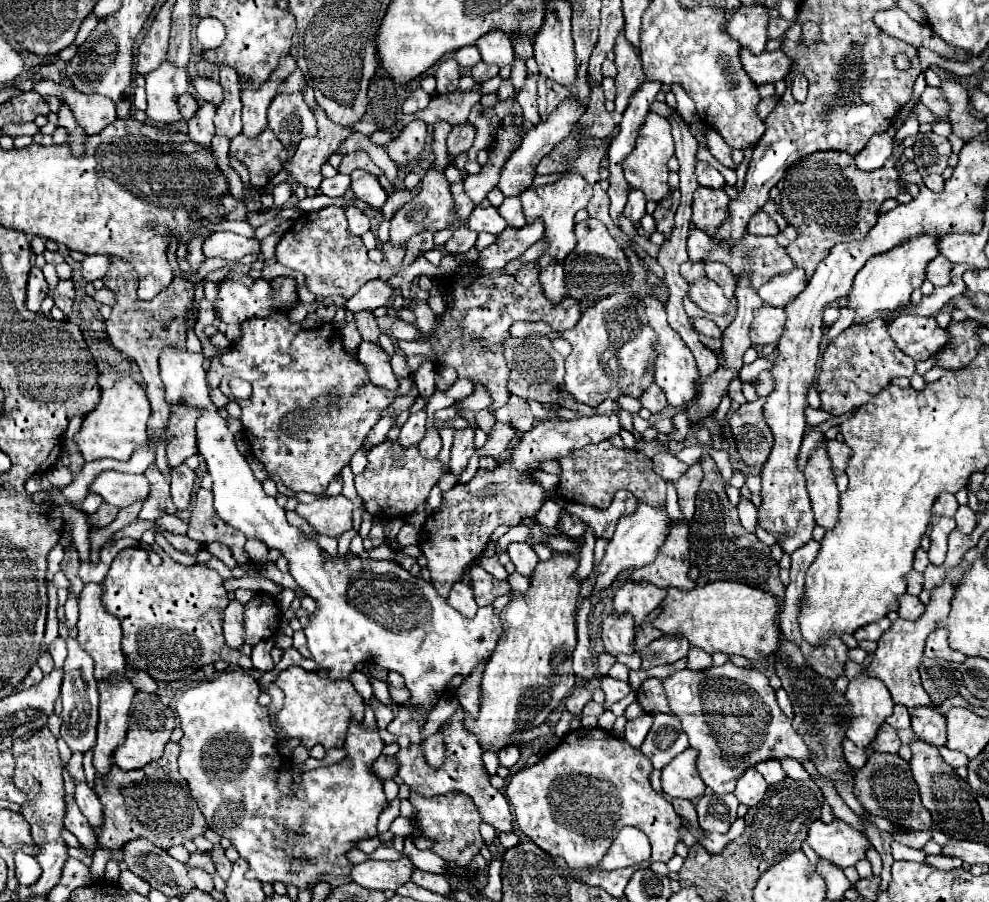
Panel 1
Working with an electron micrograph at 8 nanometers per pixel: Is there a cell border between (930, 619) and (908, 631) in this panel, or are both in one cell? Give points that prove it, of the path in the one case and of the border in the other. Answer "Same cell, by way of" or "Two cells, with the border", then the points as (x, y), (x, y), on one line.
Same cell, by way of (917, 633)

